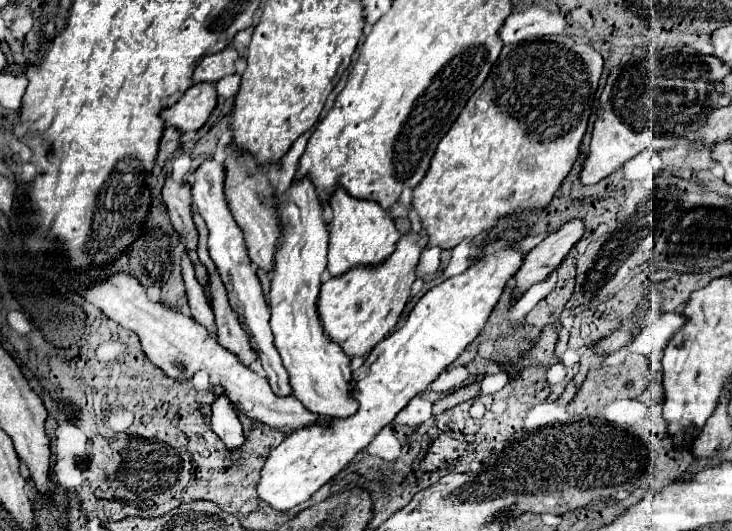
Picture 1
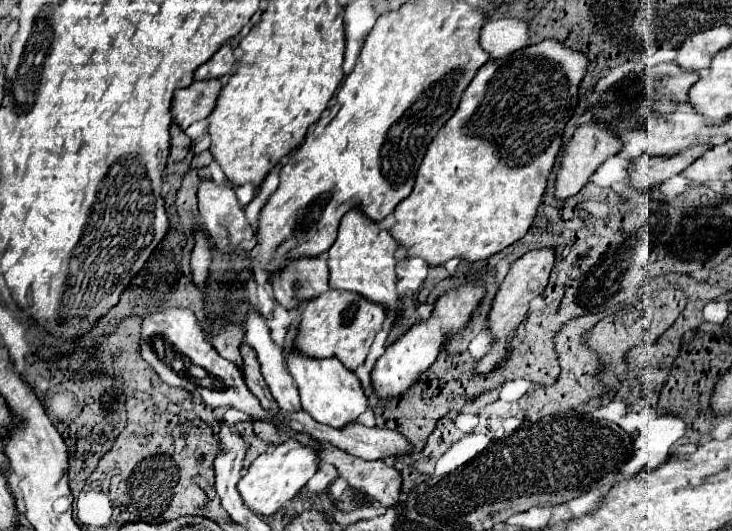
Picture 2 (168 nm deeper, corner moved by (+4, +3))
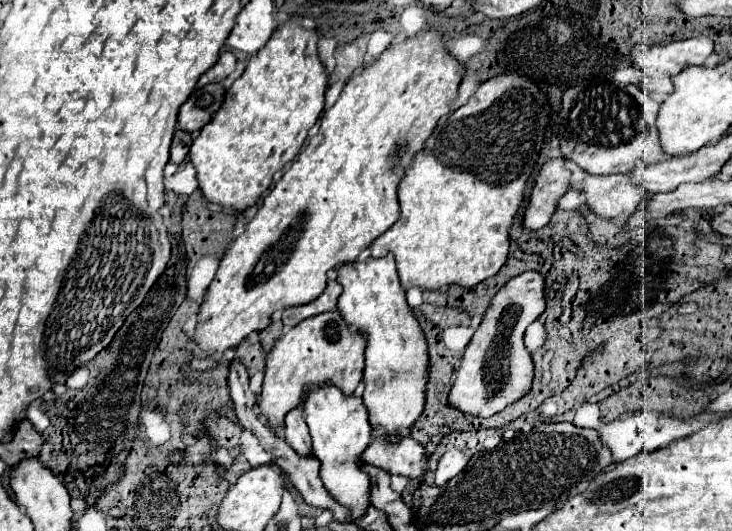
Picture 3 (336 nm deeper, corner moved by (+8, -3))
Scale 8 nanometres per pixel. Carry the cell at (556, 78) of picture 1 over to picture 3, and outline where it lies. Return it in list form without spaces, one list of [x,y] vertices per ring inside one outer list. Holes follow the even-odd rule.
[[[517,71],[485,81],[461,109],[439,121],[423,151],[413,157],[397,191],[399,221],[369,245],[371,257],[393,253],[405,291],[411,287],[433,291],[443,285],[473,287],[493,277],[507,261],[509,227],[523,203],[525,183],[543,147],[549,113],[545,93]]]

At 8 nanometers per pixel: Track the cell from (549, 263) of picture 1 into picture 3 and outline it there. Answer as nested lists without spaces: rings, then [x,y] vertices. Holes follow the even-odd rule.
[[[527,271],[505,283],[491,299],[457,369],[457,379],[449,393],[449,405],[453,409],[463,415],[487,419],[531,391],[533,359],[523,345],[523,333],[527,325],[531,325],[545,311],[543,285],[545,279],[541,273]]]

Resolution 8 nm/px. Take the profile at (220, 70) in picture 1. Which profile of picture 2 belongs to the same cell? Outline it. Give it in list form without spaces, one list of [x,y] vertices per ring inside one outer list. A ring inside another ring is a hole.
[[[225,43],[207,63],[203,63],[195,69],[195,79],[219,79],[219,77],[231,73],[233,65],[235,65],[233,49]]]

